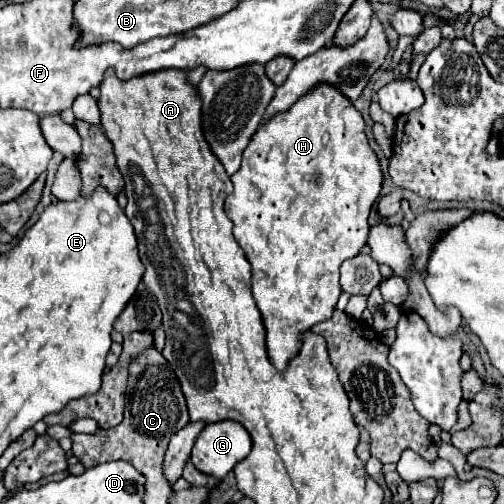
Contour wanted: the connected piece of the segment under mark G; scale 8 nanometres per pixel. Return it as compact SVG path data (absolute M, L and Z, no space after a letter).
M227 419L209 423L201 431L193 445L191 461L199 471L215 479L223 479L237 461L247 457L249 451L251 437L245 427L237 425L233 419Z

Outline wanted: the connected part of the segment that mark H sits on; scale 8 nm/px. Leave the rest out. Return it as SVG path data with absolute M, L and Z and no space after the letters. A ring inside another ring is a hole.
M321 83L285 115L273 115L269 123L255 131L249 147L243 151L243 163L231 181L235 189L225 199L225 213L233 221L233 235L251 263L253 297L263 315L269 359L277 369L285 369L287 361L301 348L301 333L331 317L341 295L341 263L355 257L367 243L367 217L381 193L383 181L379 159L369 147L361 113L341 91Z

